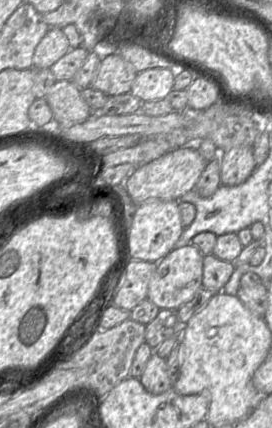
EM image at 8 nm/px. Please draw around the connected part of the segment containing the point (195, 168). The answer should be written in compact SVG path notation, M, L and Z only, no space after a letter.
M185 145L170 150L136 170L125 180L125 187L137 205L150 198L179 201L181 196L195 188L207 163L196 149L196 145Z

